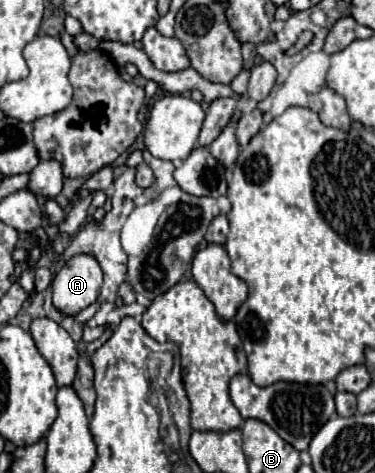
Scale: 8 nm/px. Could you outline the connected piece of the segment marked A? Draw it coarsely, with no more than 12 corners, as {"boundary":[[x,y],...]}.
{"boundary":[[74,255],[52,281],[52,301],[76,315],[96,303],[102,267]]}

